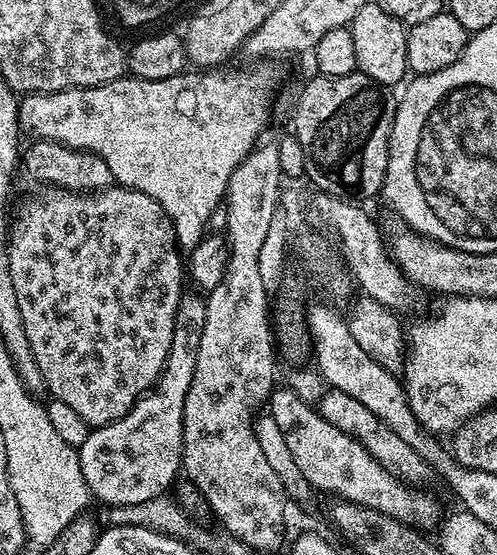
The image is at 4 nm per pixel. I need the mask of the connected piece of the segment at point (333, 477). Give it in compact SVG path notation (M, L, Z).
M277 386L272 392L270 414L281 429L283 440L286 441L295 464L302 469L306 481L317 492L325 491L332 495L328 497L345 499L381 511L417 529L435 528L441 522L440 503L434 496L427 495L424 489L390 481L388 470L374 461L374 457L366 453L357 439L342 433L342 429L334 429L334 425L323 419L319 410L303 400L296 389Z

